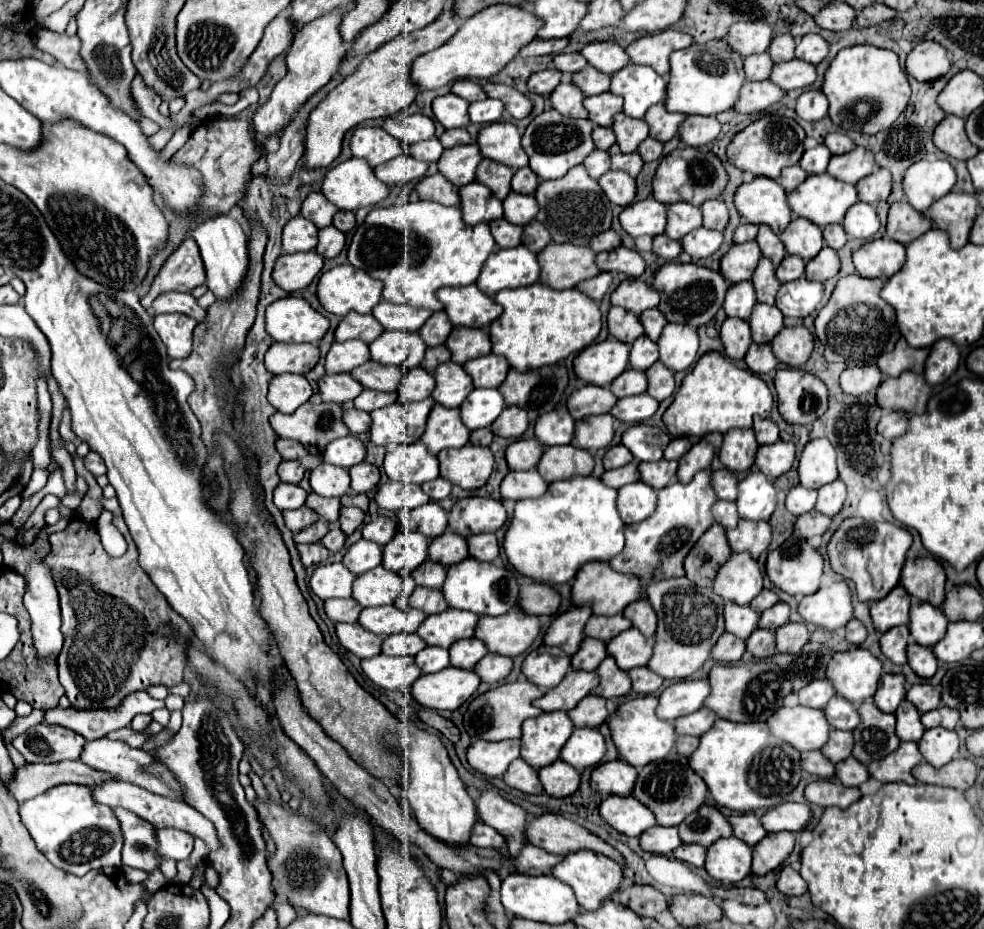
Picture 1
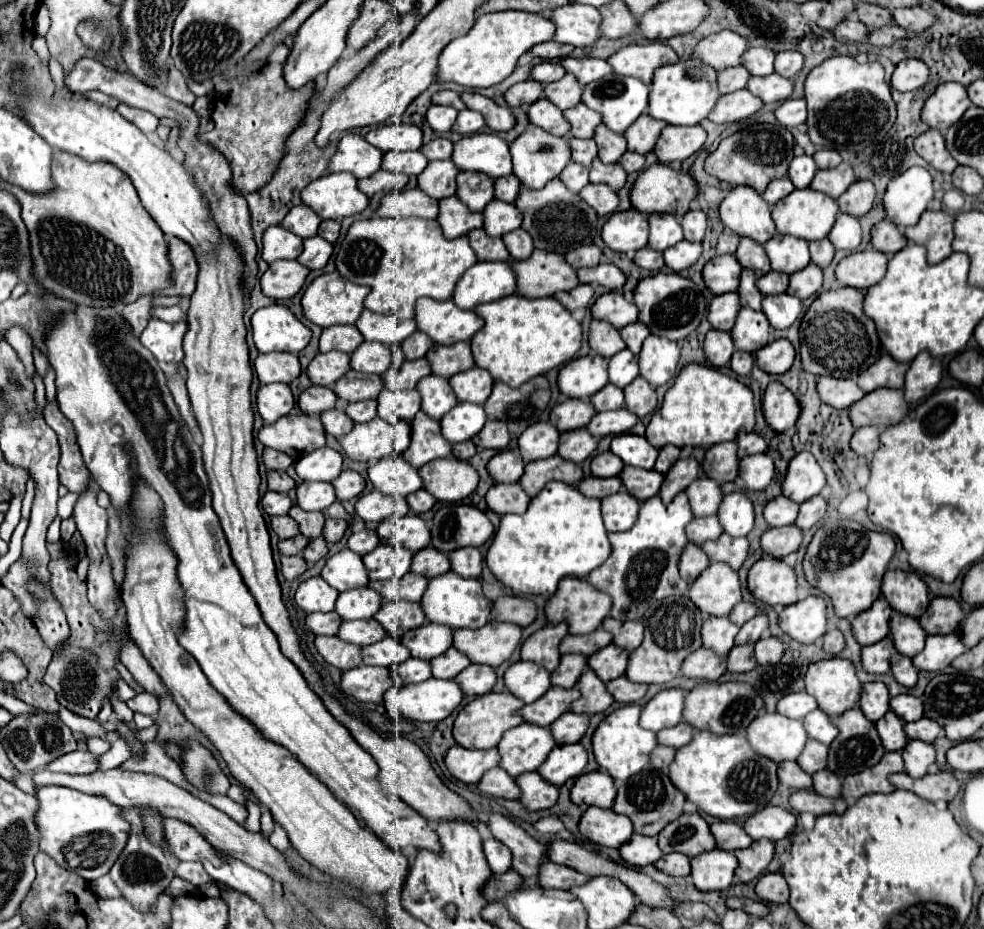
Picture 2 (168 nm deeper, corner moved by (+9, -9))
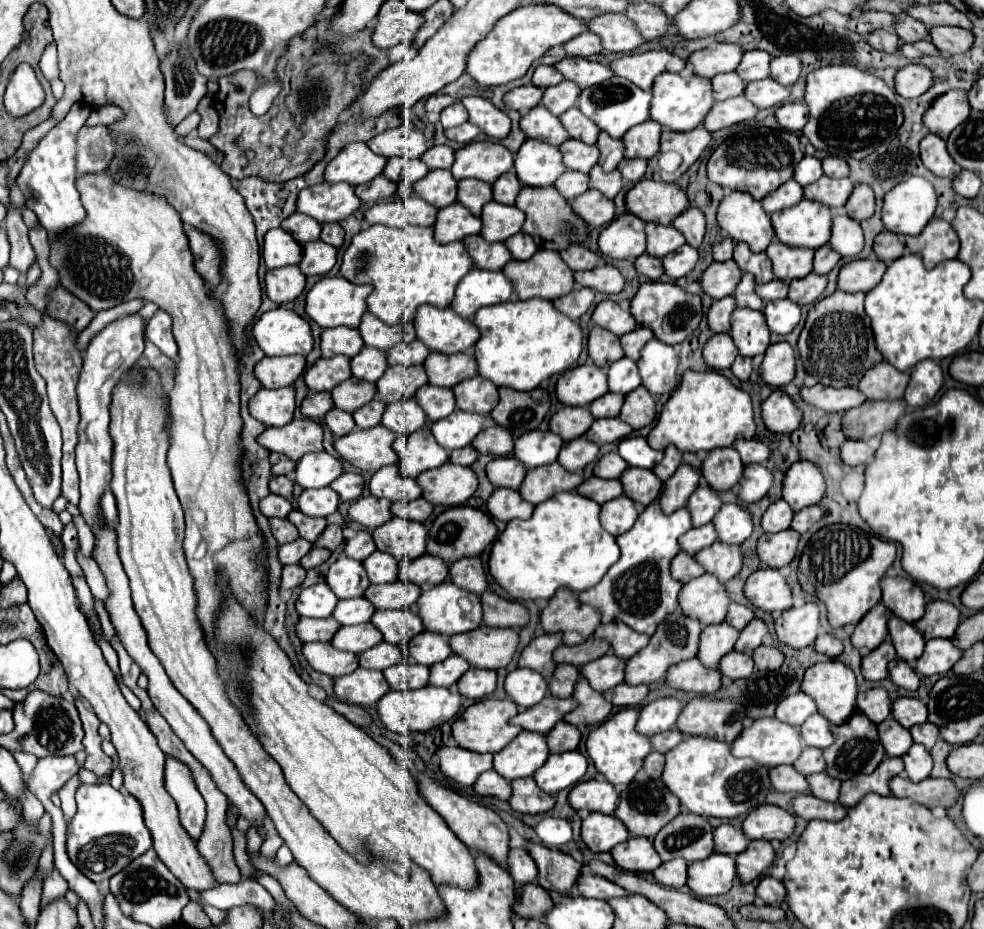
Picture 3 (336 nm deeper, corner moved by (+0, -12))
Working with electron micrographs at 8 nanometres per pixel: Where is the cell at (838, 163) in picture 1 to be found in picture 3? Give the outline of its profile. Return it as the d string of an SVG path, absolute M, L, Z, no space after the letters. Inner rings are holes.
M822 176L820 180L816 180L814 184L804 188L804 196L808 200L822 202L822 204L826 204L830 208L838 208L838 206L846 204L846 200L852 194L852 190L854 190L854 184L852 184L850 178Z

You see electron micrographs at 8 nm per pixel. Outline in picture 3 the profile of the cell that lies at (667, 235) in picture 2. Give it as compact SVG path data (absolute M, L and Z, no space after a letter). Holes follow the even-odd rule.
M656 222L646 224L646 252L658 258L664 258L670 252L676 252L684 244L684 236L680 230L672 226L662 226Z

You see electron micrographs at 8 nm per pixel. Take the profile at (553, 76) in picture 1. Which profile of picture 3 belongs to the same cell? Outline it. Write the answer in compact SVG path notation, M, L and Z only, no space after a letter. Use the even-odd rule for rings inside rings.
M528 84L528 86L520 86L520 88L514 88L510 90L506 96L504 96L504 104L508 110L518 110L518 112L526 112L534 106L540 104L542 100L542 88L534 86L534 84Z

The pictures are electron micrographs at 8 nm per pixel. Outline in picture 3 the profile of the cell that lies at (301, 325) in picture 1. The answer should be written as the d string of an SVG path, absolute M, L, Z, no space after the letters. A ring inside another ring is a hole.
M286 308L264 312L252 326L252 336L266 356L306 356L314 346L310 324Z

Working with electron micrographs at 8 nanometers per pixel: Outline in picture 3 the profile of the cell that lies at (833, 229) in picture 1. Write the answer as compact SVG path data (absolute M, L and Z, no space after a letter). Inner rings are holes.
M828 244L818 248L814 254L814 272L816 274L828 274L840 262L840 258L842 256L838 252L834 252Z

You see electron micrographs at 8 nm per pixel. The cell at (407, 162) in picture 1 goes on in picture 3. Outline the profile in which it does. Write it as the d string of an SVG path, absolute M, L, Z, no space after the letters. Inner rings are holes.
M376 176L372 182L368 184L360 184L356 186L356 196L362 202L378 202L378 200L386 200L390 196L394 196L398 192L398 184L388 180L386 176Z

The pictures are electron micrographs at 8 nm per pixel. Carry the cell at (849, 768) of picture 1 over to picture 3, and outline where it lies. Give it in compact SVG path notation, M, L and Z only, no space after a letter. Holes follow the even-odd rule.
M820 772L820 774L810 774L808 782L810 782L810 790L812 790L812 794L816 798L828 800L828 802L836 802L838 800L840 786L842 786L840 780L828 776L826 772Z

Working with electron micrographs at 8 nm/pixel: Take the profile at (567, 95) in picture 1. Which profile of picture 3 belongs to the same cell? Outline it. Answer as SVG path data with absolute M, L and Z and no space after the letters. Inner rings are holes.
M538 104L528 114L522 116L520 128L528 138L544 140L552 146L560 146L562 142L566 142L570 138L568 132L564 130L564 126L560 124L560 118L554 116L552 112L548 112L548 108L544 108L542 104Z

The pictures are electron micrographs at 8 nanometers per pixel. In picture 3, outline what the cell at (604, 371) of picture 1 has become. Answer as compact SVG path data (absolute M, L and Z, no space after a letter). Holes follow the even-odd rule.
M592 362L564 372L556 384L556 396L566 406L588 406L608 392L606 370Z

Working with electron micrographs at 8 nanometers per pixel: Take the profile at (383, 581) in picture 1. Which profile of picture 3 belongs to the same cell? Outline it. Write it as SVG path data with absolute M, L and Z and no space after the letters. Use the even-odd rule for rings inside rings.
M350 598L350 600L340 600L336 610L332 612L332 616L336 620L340 620L340 624L364 624L370 622L372 614L376 612L376 608L372 608L372 602L362 598Z

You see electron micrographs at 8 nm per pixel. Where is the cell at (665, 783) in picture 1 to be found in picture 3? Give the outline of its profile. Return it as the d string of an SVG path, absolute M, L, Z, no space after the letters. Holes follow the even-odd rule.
M642 780L642 782L632 782L628 784L628 788L624 792L620 792L620 802L618 808L614 812L630 830L632 836L644 836L644 838L654 838L656 832L660 832L660 828L664 828L664 824L668 824L670 820L674 820L680 814L680 800L678 796L674 796L672 792L668 792L668 788L664 786L662 780Z

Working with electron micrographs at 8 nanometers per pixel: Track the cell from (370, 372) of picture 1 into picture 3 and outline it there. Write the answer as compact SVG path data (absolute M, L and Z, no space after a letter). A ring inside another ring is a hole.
M348 378L332 390L332 400L334 400L336 408L354 412L354 410L362 408L364 404L368 404L374 398L374 394L376 394L376 384Z

